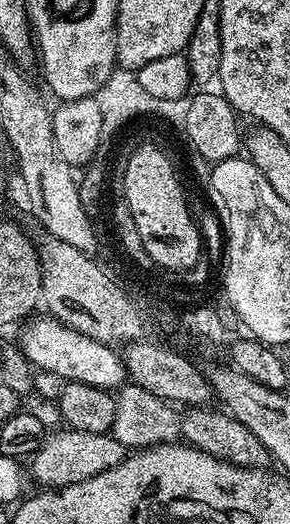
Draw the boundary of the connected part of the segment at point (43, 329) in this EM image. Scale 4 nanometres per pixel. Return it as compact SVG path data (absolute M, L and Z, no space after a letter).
M32 317L23 324L24 332L18 338L18 346L36 371L56 373L63 381L94 385L103 391L112 391L125 382L125 364L115 346L92 340L74 328L53 317Z

